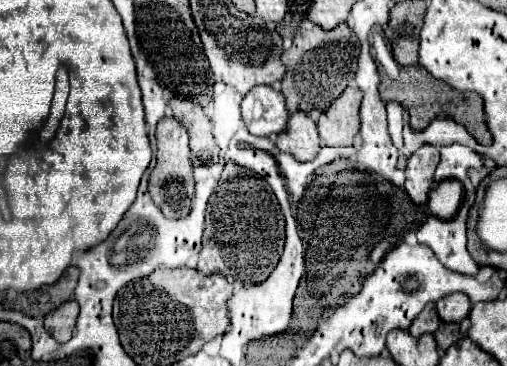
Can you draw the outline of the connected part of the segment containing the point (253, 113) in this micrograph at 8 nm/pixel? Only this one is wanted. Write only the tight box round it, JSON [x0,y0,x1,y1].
[242,86,288,136]

